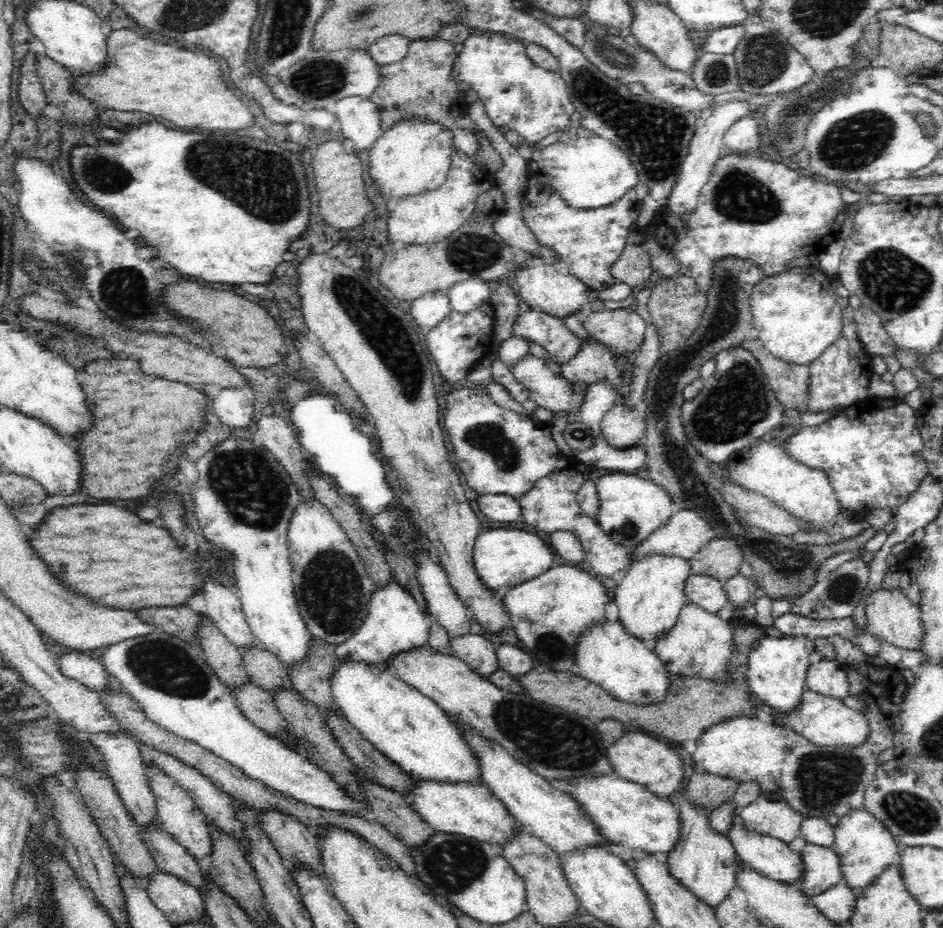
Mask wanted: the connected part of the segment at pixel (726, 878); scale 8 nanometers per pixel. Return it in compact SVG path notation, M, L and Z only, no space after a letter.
M686 800L682 804L681 822L683 830L676 849L668 854L670 877L693 896L715 909L730 894L736 880L738 855L731 836L713 828L713 810L707 806Z

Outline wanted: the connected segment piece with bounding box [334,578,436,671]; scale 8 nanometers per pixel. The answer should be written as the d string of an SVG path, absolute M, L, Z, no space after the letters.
M392 578L386 588L378 588L372 594L368 615L356 634L335 648L336 666L357 662L388 671L392 658L427 645L430 626L434 623L436 619L426 616L414 598Z

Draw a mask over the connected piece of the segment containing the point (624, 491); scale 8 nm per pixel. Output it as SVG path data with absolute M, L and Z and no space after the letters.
M604 472L596 482L600 506L595 519L597 525L614 541L629 549L648 540L656 530L670 520L670 495L655 482L634 473Z

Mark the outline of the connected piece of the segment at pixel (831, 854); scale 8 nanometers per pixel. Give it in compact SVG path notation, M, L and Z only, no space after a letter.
M807 844L800 851L807 874L799 883L806 895L814 896L844 879L843 862L833 847Z

